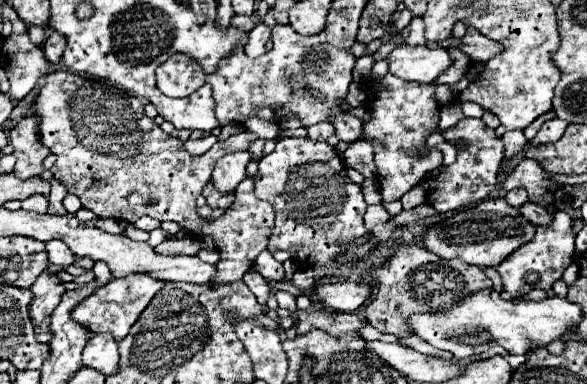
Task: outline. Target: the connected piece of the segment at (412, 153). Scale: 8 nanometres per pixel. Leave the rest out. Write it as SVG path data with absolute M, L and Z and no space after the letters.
M384 75L368 83L370 93L366 95L366 105L370 109L370 119L362 125L362 139L370 141L374 147L376 179L380 183L380 193L384 201L396 201L406 191L416 187L430 171L442 165L442 153L434 147L428 149L426 139L438 129L440 103L436 101L436 85L418 85L394 75Z

